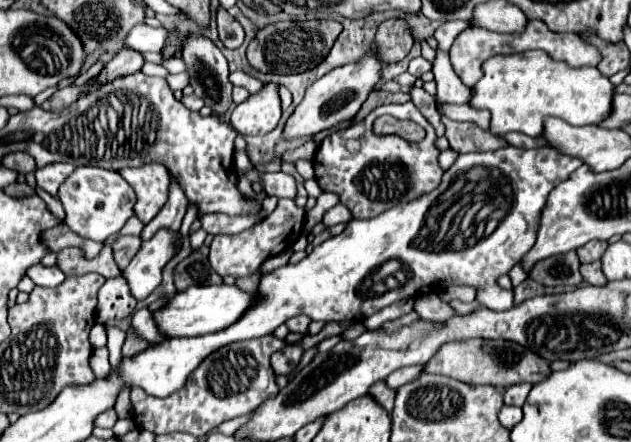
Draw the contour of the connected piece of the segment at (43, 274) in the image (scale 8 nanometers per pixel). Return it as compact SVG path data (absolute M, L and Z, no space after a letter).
M54 265L54 267L32 267L32 269L28 271L28 277L30 277L36 285L40 285L40 287L56 287L56 285L60 285L60 281L66 279L64 273L60 273L60 271L56 269L56 265Z

